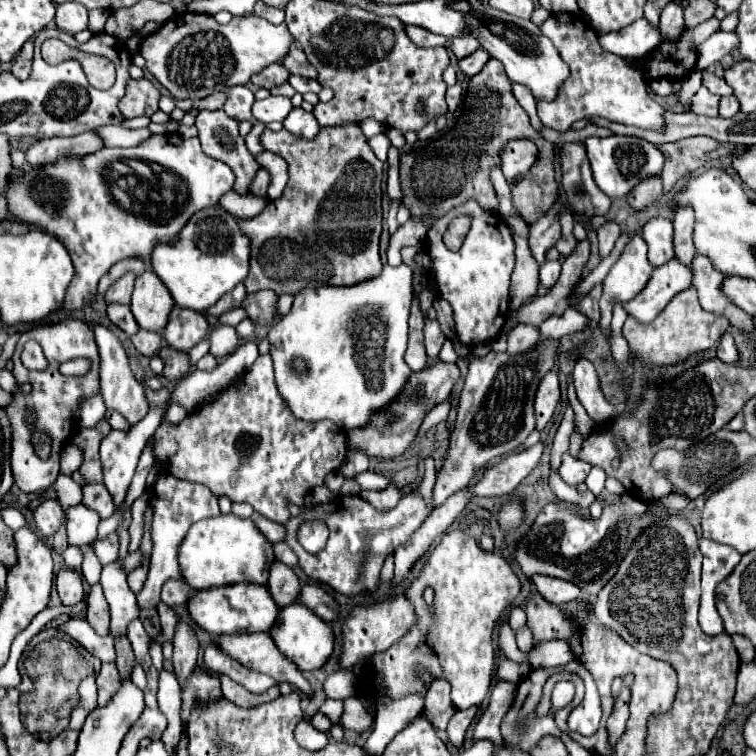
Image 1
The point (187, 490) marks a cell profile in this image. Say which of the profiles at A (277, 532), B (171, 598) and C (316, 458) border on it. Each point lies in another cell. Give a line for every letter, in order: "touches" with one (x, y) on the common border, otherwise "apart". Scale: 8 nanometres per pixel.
A: apart
B: touches (163, 583)
C: touches (192, 481)

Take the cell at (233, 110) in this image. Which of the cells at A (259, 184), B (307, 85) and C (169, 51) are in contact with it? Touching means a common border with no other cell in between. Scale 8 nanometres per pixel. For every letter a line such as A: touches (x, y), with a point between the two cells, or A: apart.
A: apart
B: apart
C: touches (237, 85)

